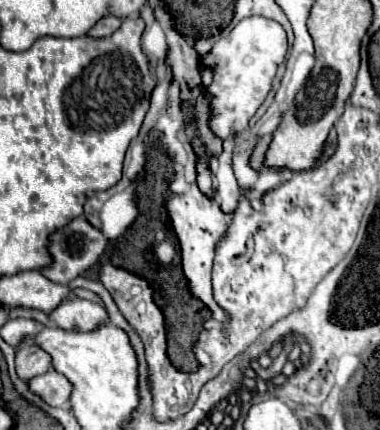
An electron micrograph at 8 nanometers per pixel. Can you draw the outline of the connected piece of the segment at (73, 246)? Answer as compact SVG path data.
M76 217L72 219L72 223L66 223L62 229L56 229L54 233L48 235L48 253L52 257L52 263L42 267L40 273L58 285L68 285L72 279L82 275L100 259L106 245L108 239L102 237L100 229L92 227L88 221L84 221L84 217Z

